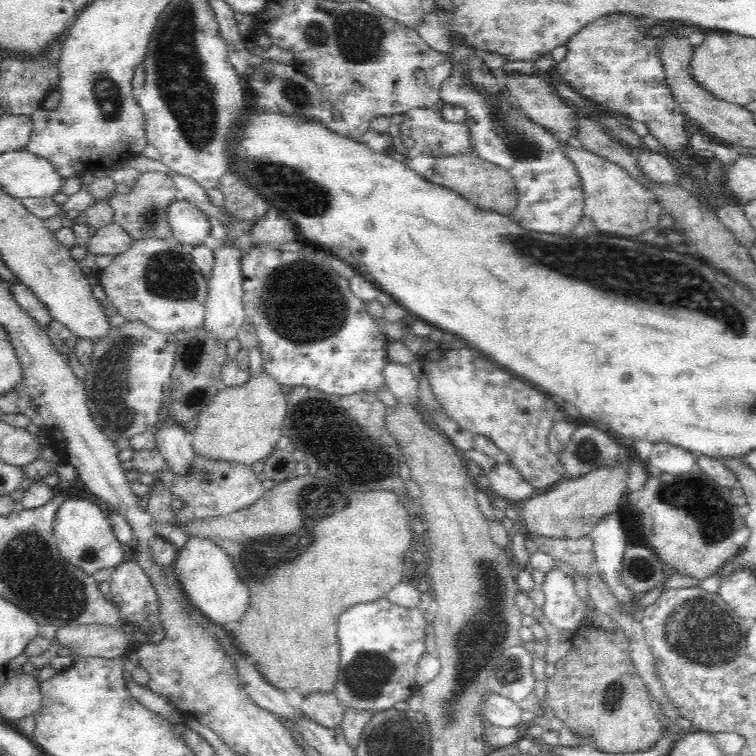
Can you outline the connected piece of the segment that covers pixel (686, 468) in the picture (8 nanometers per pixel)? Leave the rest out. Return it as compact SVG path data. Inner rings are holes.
M666 442L653 444L649 460L650 466L658 468L664 474L684 474L690 472L692 466L696 464L696 458L690 452L670 446Z

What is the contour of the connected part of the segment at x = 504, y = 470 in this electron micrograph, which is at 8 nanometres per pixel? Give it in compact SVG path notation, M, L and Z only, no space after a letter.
M509 462L497 464L486 475L490 479L490 491L493 496L512 504L516 505L537 494Z

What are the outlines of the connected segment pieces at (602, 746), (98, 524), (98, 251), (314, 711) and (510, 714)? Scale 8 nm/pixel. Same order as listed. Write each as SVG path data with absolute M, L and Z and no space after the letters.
M588 626L584 633L575 633L569 651L555 662L555 669L552 678L546 681L544 706L549 717L560 719L564 727L580 737L582 744L592 744L600 752L609 754L634 754L646 752L660 740L666 726L655 714L648 688L631 661L628 639L618 628L604 630Z
M68 498L58 509L53 522L53 534L62 559L92 576L98 570L113 570L124 562L124 550L114 534L108 512L102 506L84 498Z
M113 224L97 230L96 234L88 242L88 254L93 255L120 255L132 244L131 237L122 227Z
M315 693L303 698L300 712L324 729L341 727L344 710L333 693Z
M488 693L483 707L483 721L494 726L518 726L520 708L515 702L500 694Z

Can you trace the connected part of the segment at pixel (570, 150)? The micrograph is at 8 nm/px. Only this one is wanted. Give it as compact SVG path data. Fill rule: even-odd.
M563 144L562 149L580 175L584 193L583 216L590 218L600 233L639 239L651 228L659 228L660 216L664 213L656 195L646 185L630 177L624 167L575 144Z

